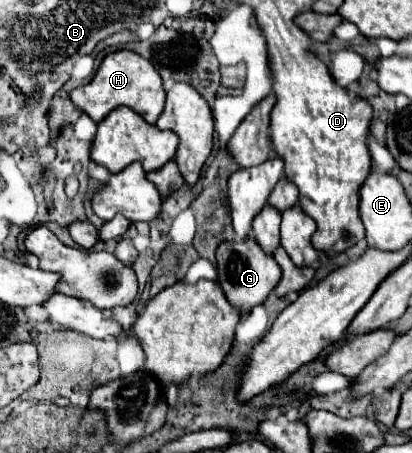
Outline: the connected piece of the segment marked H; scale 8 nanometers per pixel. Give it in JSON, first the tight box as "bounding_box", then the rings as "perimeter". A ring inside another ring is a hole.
{"bounding_box":[70,51,166,125],"perimeter":[[[116,51],[116,53],[106,55],[106,59],[102,61],[94,79],[88,85],[76,87],[70,93],[70,101],[76,105],[76,109],[86,113],[96,123],[100,123],[116,107],[126,105],[126,107],[134,109],[140,117],[144,117],[148,123],[154,125],[158,121],[158,115],[162,113],[164,99],[166,99],[166,93],[164,93],[158,71],[154,69],[154,65],[150,61],[142,59],[140,55],[136,55],[132,51]]]}

